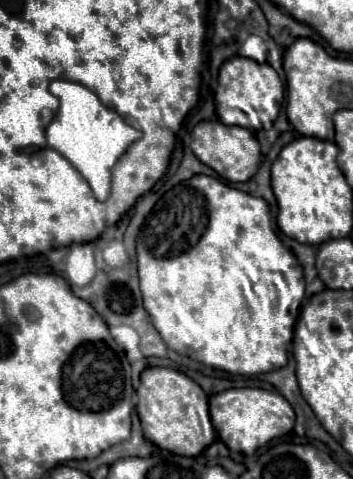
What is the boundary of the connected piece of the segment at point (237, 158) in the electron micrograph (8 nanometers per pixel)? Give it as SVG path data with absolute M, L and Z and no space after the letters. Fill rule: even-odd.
M206 120L200 122L192 130L192 152L200 162L210 166L218 176L228 182L246 182L252 178L260 164L260 144L256 136L248 128L240 126L226 126L220 120Z

